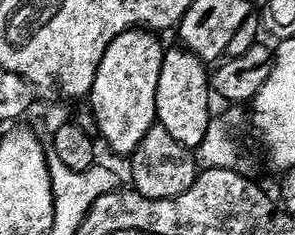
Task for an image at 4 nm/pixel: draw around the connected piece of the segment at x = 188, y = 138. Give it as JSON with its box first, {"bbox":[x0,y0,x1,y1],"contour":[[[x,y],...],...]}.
{"bbox":[155,47,211,150],"contour":[[[166,47],[165,57],[159,66],[159,86],[155,86],[156,123],[161,124],[163,130],[167,130],[171,138],[175,138],[175,142],[179,142],[184,148],[196,150],[199,142],[203,142],[203,134],[207,134],[207,126],[211,119],[209,98],[211,99],[210,73],[207,71],[206,61],[200,60],[195,53],[188,52],[183,47]]]}

